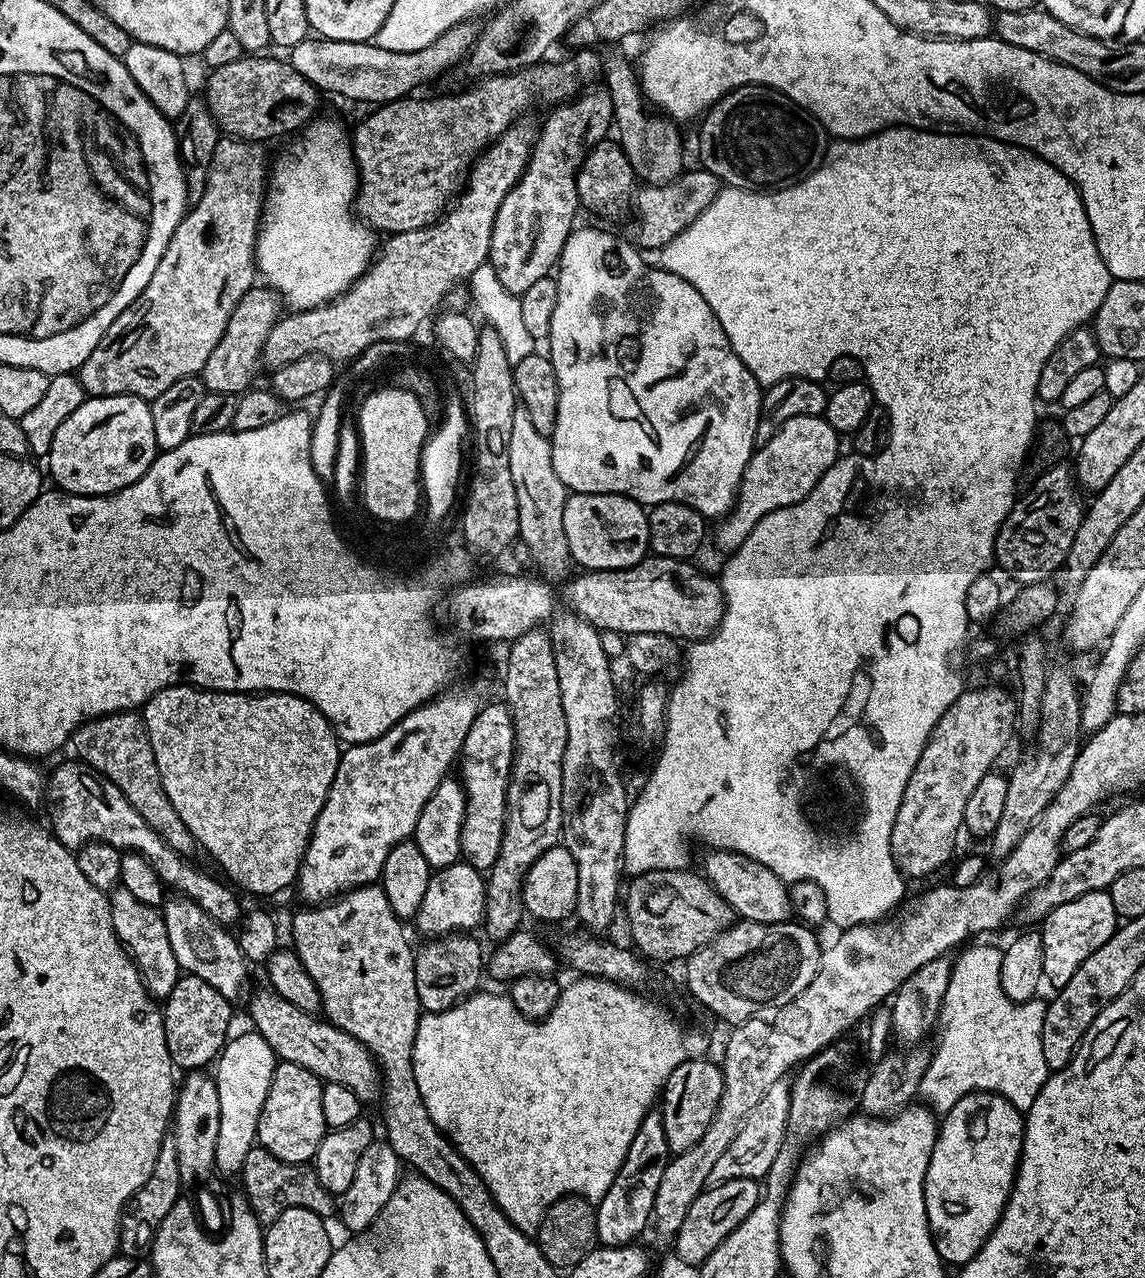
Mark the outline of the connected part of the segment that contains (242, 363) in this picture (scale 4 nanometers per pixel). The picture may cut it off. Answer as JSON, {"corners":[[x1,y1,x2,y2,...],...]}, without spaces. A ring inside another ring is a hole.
{"corners":[[267,286,251,288,230,314,228,325,218,346,214,346,210,358,206,358,206,366,198,374,204,382,205,389,222,394,247,392,253,383,252,375,256,372,256,364,258,368,264,355,264,343,281,315,282,301,271,288]]}

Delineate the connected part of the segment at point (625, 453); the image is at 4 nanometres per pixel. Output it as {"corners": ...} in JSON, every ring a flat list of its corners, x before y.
{"corners":[[577,227,569,236,558,261,560,276,555,277,558,306,554,308,554,318,550,320,550,334,546,341,547,355,552,357,554,374,558,374,558,418,550,437,554,470,558,478,562,478,564,487,572,492,609,492,629,496,631,500,645,506,682,502,701,512,705,518,727,517,740,491,744,471,757,447,756,431,760,421,762,386,754,374,750,374,742,358,734,354,726,338,726,330,722,330,722,322,718,322,706,298,702,298,702,294,698,294,690,282,678,278,678,274,667,272,659,266,648,268,644,261,645,253,629,240,623,240,612,232,603,232,600,228]]}

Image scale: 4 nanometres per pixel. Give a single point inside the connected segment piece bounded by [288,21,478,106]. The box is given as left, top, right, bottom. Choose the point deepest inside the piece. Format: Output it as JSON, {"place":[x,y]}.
{"place":[363,72]}

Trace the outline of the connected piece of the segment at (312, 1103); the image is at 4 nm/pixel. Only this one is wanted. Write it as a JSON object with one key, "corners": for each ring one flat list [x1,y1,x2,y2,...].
{"corners":[[277,1063,270,1082,270,1094,262,1102,256,1139,274,1158,291,1164,308,1164,322,1142,326,1125,322,1118,324,1084,310,1070,297,1064]]}

